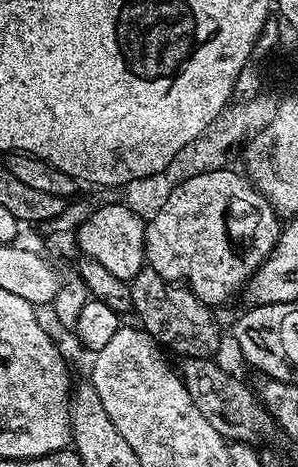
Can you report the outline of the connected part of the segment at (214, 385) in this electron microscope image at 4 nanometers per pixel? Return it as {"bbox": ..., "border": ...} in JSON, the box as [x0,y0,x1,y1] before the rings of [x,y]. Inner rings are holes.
{"bbox":[181,359,273,445],"border":[[[210,359],[182,360],[181,374],[197,409],[205,413],[205,417],[228,441],[250,441],[259,445],[262,439],[273,430],[273,420],[268,415],[261,399],[254,390],[247,388],[235,375],[230,375],[221,364]],[[255,419],[255,420],[254,420]],[[252,422],[252,423],[251,423]]]}

